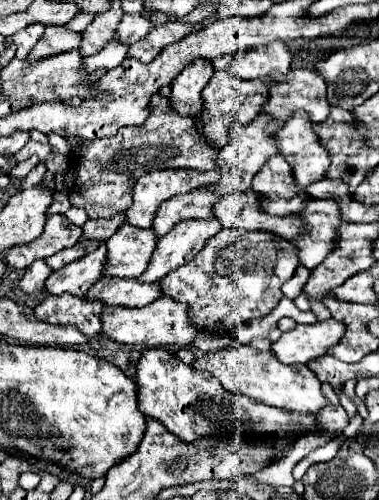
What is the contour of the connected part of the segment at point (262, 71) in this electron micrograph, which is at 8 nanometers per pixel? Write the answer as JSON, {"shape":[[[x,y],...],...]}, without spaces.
{"shape":[[[273,42],[263,48],[237,52],[233,56],[231,66],[227,68],[229,74],[237,78],[265,78],[271,70],[277,70],[279,74],[287,74],[291,66],[293,54],[287,50],[283,42]]]}

